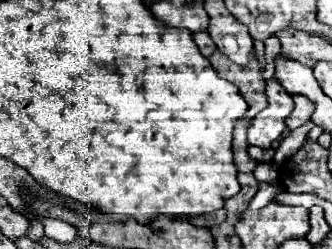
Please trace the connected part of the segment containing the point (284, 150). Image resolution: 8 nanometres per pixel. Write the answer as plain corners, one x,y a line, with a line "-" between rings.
310,120
304,126
292,130
289,137
285,138
280,146
276,149
273,161
276,164
281,164
291,158
303,145
307,133
315,126

